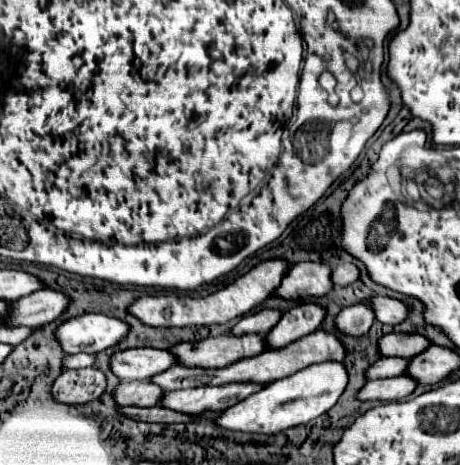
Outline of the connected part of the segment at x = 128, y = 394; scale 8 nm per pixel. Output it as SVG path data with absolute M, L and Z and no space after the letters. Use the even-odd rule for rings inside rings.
M120 381L118 387L112 391L112 397L122 407L154 407L162 397L162 389L148 381Z

